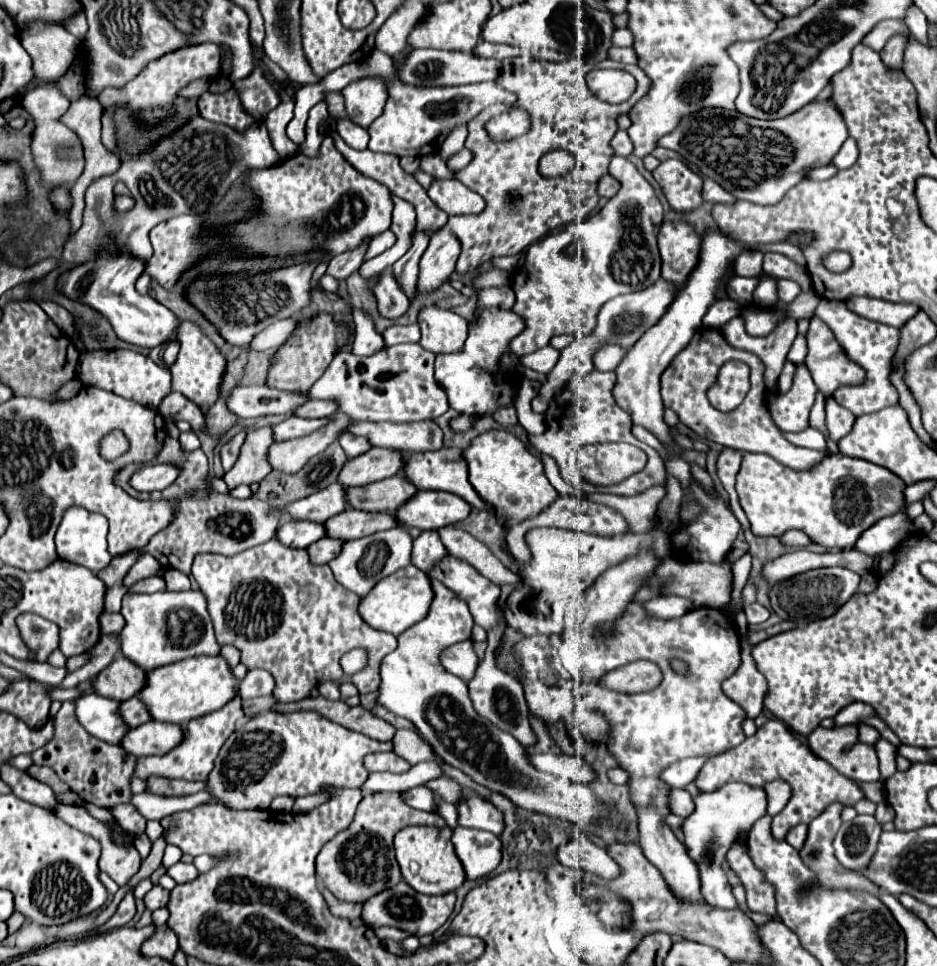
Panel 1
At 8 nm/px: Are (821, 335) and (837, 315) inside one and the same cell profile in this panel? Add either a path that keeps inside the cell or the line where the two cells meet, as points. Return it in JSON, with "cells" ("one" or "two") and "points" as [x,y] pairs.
{"cells":"two","points":[[815,315],[831,328],[837,342],[841,345],[842,351],[845,351],[849,360],[858,364],[864,370]]}

